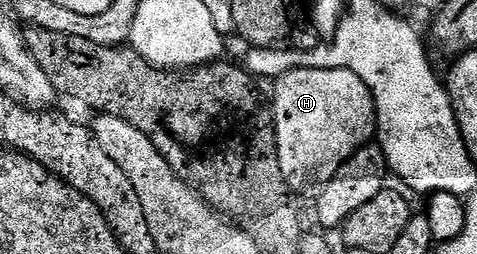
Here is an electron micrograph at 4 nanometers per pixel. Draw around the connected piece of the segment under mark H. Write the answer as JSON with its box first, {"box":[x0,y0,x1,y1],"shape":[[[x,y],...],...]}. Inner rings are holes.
{"box":[275,69,376,194],"shape":[[[294,69],[276,79],[275,133],[281,174],[297,194],[329,182],[340,166],[376,135],[375,103],[371,91],[353,70]]]}

